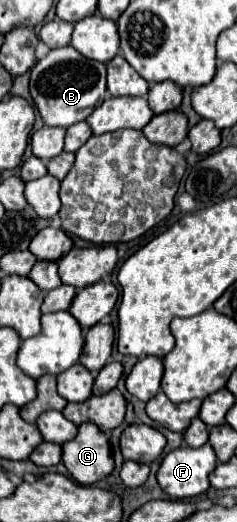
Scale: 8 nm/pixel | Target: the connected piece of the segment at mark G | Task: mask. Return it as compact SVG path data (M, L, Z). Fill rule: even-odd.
M96 424L78 426L78 436L62 444L62 462L80 484L104 480L114 470L110 442Z

